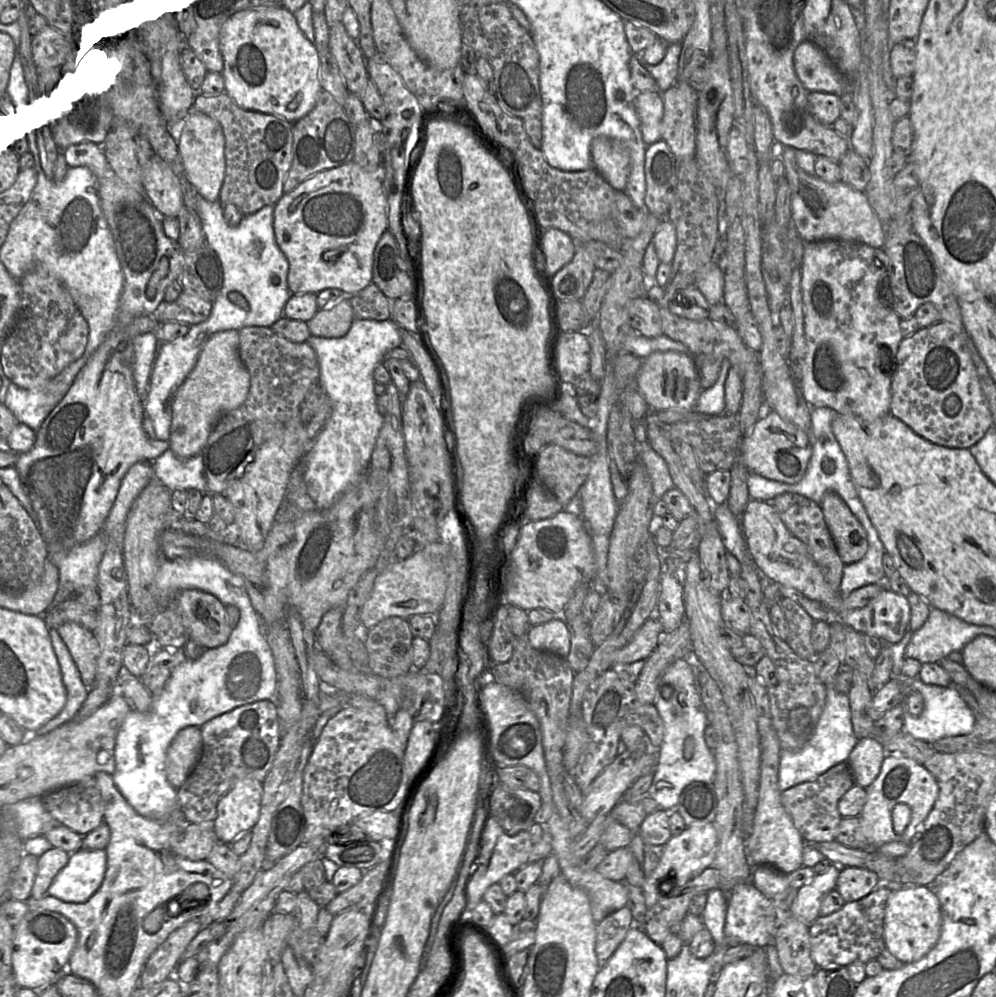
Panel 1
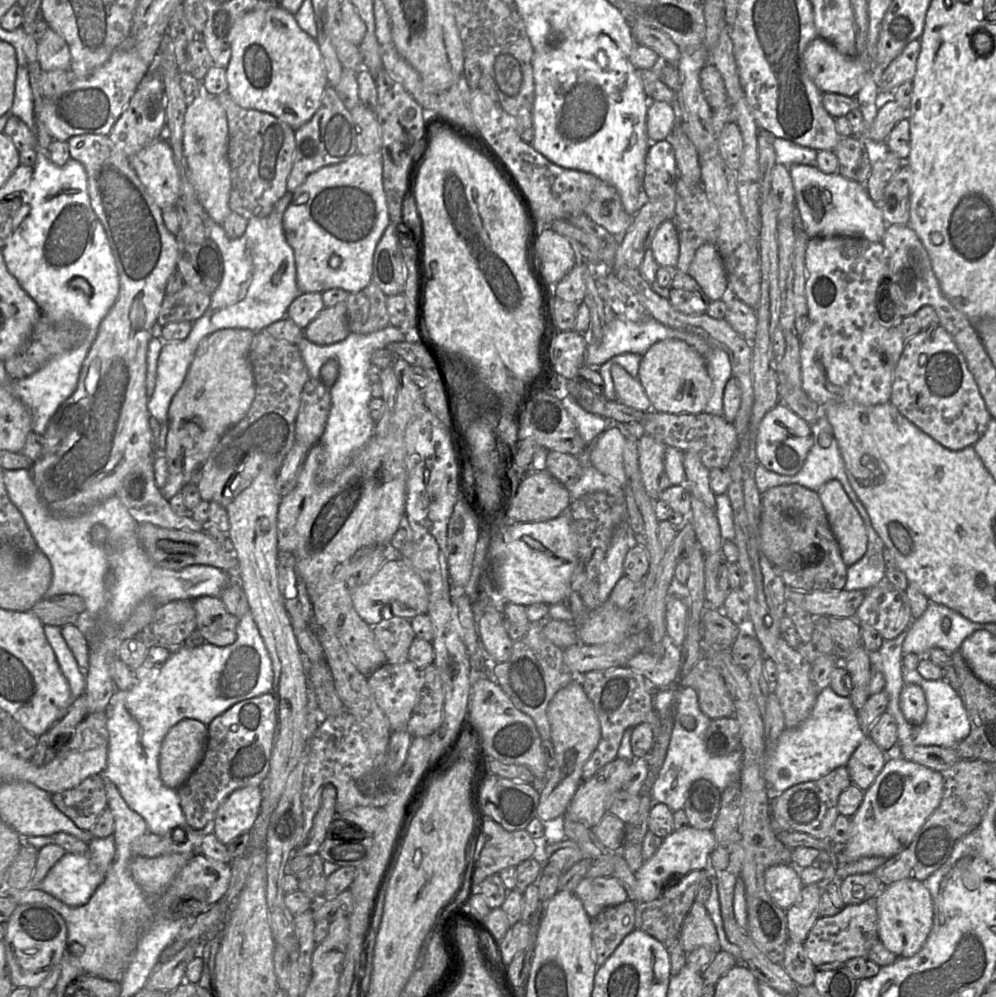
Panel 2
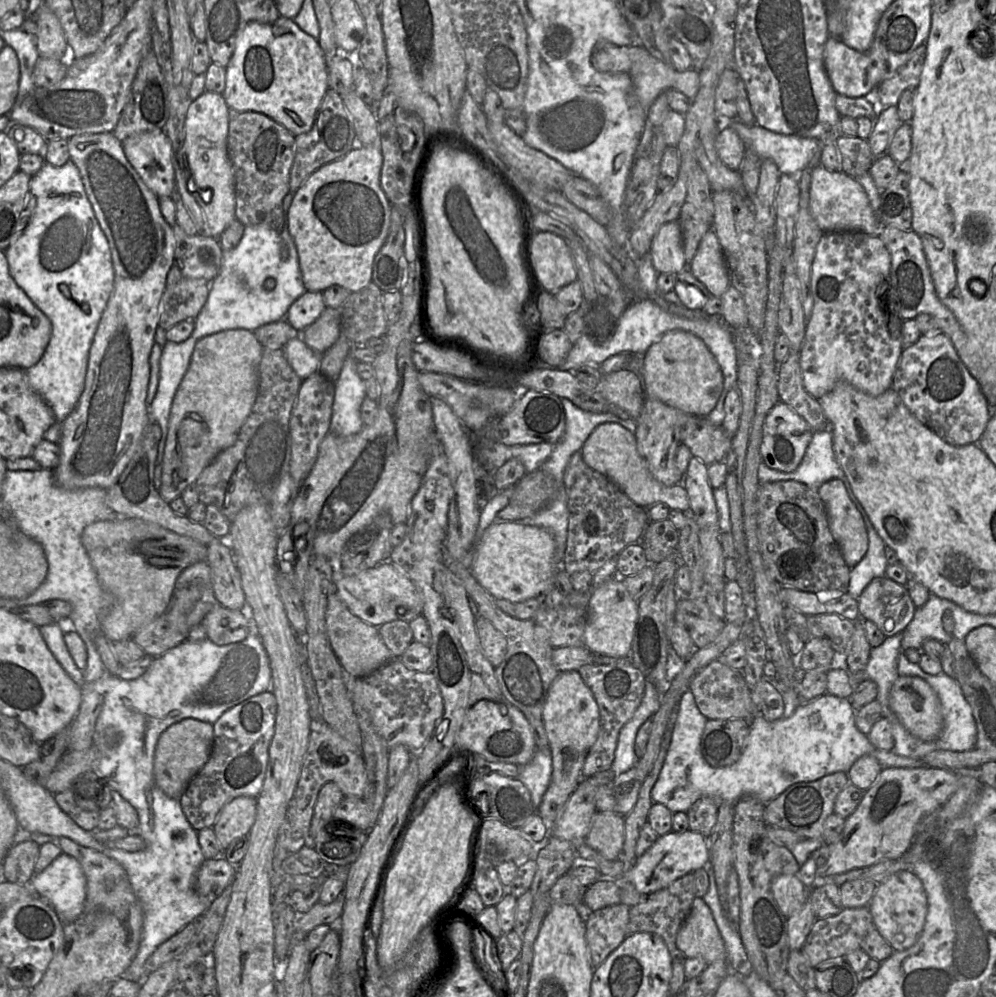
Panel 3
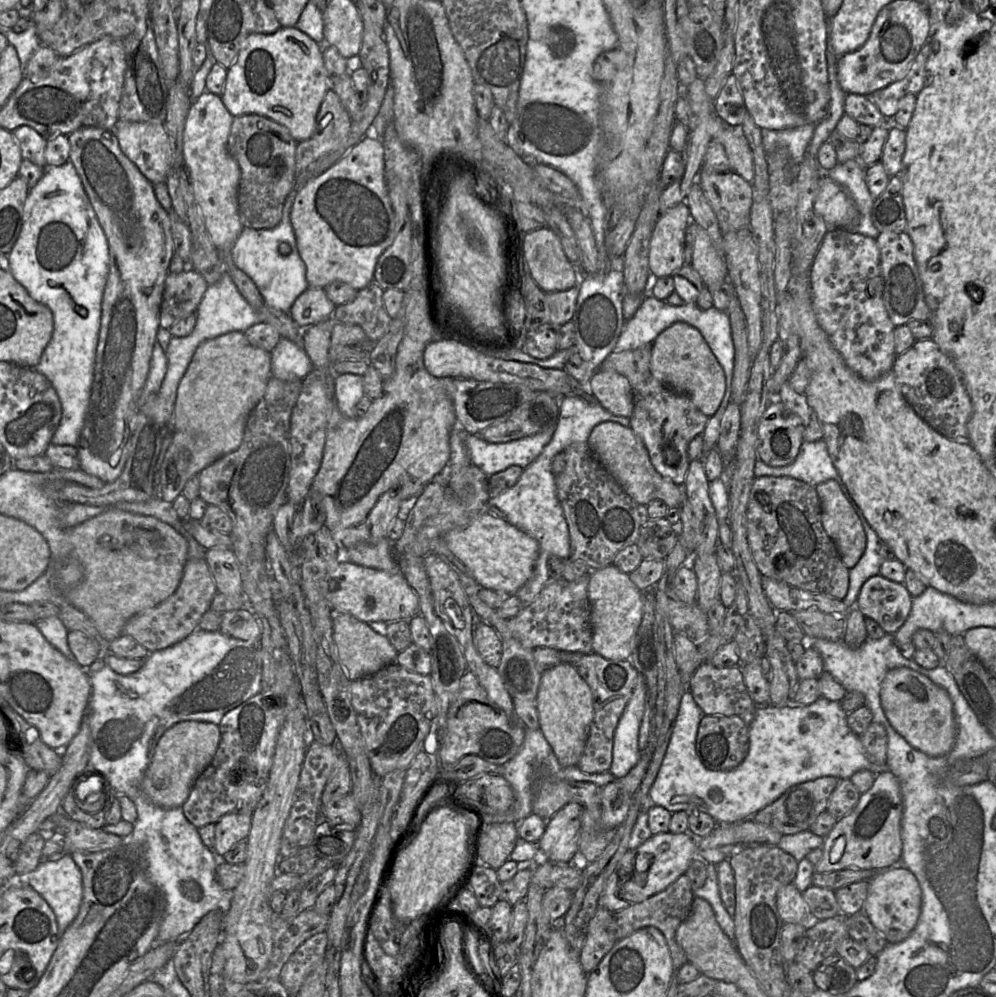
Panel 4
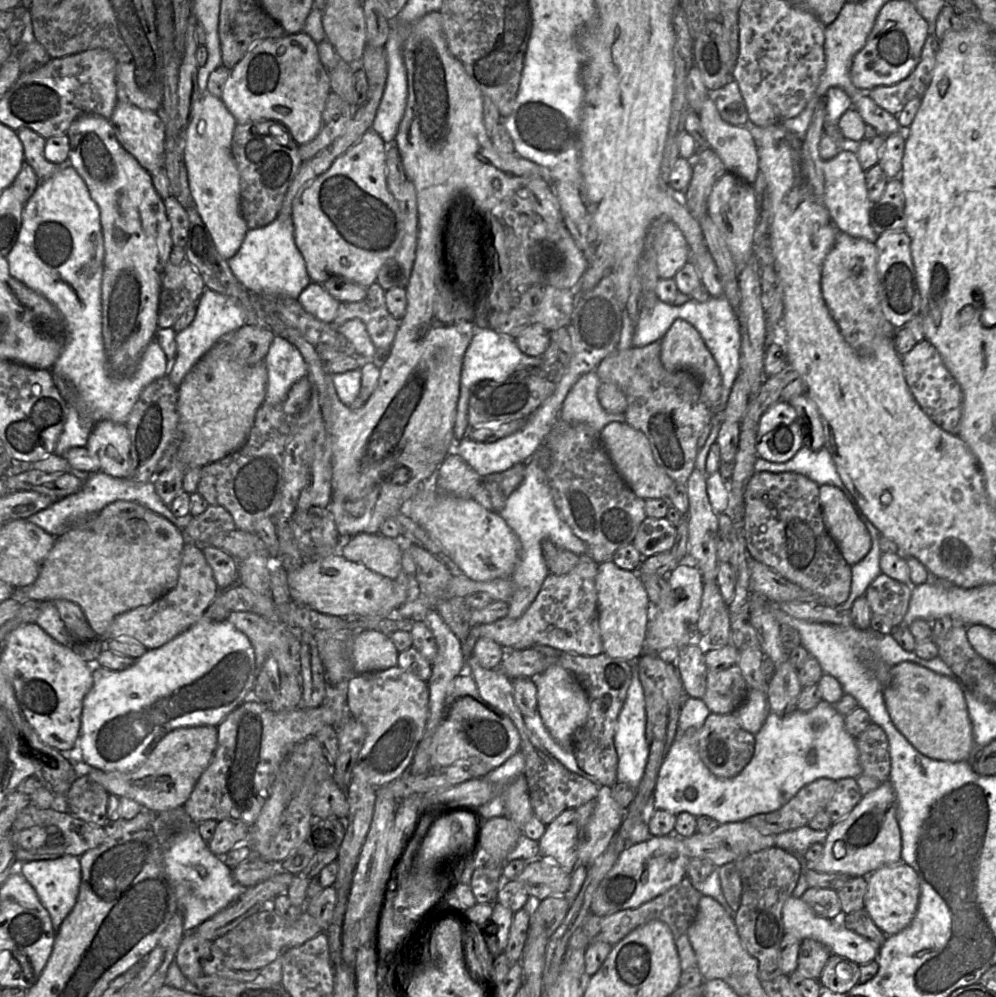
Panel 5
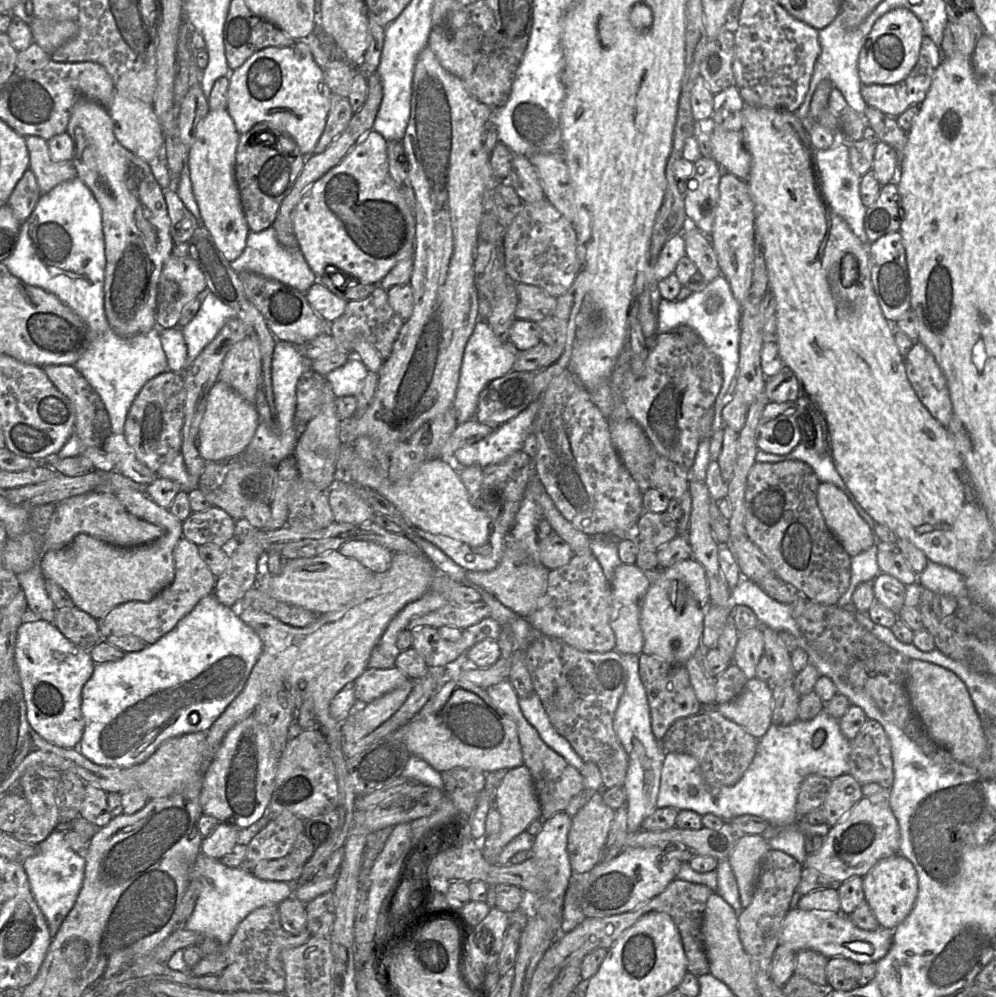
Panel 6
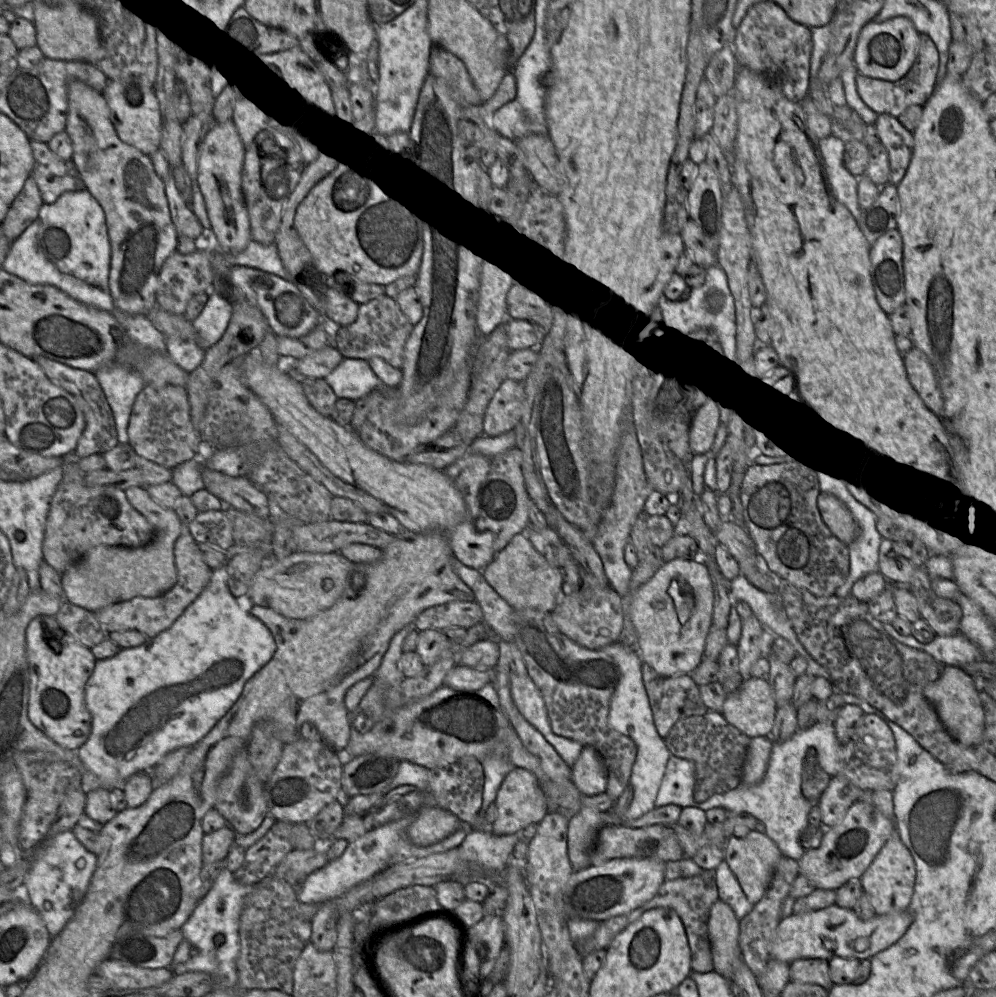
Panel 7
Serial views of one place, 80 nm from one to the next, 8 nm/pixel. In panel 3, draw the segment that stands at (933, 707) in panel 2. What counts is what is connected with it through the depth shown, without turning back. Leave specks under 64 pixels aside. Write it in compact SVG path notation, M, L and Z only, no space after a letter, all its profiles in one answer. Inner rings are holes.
M902 652L899 653L897 659L897 669L899 676L916 676L924 679L936 692L942 708L943 715L943 730L941 734L932 741L923 741L911 733L900 722L900 730L903 732L902 736L912 743L912 757L923 759L926 754L934 750L948 750L955 752L968 751L975 748L977 742L977 727L973 717L972 709L967 700L965 699L963 692L958 682L944 672L938 675L931 675L924 672L917 663L912 663L904 656Z

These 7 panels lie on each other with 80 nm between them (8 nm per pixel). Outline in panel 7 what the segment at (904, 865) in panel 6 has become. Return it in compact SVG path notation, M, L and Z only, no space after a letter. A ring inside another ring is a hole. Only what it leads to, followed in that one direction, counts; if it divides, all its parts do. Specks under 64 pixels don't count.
M895 828L889 839L862 874L861 885L876 915L908 911L914 892L916 866L909 849L904 845Z

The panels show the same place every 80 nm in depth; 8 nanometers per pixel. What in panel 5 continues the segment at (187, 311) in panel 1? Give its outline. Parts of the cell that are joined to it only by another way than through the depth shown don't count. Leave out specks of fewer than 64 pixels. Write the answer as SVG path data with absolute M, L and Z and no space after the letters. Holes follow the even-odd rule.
M169 261L163 271L158 311L158 328L173 328L175 322L193 305L196 305L206 289L201 275L185 261L173 265Z

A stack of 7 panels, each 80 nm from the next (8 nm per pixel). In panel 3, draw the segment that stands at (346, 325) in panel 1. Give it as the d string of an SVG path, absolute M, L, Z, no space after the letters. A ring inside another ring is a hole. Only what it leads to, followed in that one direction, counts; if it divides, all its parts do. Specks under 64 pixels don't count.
M327 307L309 327L301 332L301 337L313 351L323 354L341 334L340 309Z

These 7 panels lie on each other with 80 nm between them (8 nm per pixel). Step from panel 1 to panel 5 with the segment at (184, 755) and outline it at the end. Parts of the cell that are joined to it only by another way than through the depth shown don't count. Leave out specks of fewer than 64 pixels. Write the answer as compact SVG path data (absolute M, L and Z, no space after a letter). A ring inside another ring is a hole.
M216 726L177 728L166 734L153 748L148 758L131 772L106 772L80 765L80 774L87 775L110 795L127 797L153 811L172 810L189 799L200 775L209 765L218 740Z

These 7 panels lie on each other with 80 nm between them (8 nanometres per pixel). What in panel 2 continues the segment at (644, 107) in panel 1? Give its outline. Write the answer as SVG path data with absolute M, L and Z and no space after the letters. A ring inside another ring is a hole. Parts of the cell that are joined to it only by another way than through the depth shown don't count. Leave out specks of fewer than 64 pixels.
M650 101L646 116L646 133L651 143L667 140L675 124L676 115L671 104Z

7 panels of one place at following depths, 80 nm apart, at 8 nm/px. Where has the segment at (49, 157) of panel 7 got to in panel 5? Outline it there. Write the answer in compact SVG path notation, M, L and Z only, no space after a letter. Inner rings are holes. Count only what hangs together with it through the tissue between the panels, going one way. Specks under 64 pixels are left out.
M22 128L16 132L24 148L25 161L33 168L40 181L49 179L63 167L46 159L47 139L29 128Z

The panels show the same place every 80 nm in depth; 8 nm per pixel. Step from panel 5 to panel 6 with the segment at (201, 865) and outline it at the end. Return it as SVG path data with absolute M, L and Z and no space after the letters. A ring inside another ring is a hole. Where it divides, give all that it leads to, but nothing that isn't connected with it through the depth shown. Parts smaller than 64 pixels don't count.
M200 853L190 871L190 880L197 879L201 889L195 908L183 928L202 934L203 940L198 945L203 954L212 955L221 952L233 937L238 925L253 910L269 905L278 905L293 895L293 885L284 881L262 880L240 867L228 867L221 860L210 858Z

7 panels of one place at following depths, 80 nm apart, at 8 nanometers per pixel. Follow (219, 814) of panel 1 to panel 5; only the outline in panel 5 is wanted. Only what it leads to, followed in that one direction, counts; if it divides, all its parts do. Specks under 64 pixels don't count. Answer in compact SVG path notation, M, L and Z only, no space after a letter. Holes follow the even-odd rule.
M224 819L217 823L211 840L207 843L213 854L224 856L248 836L248 825L240 820Z

